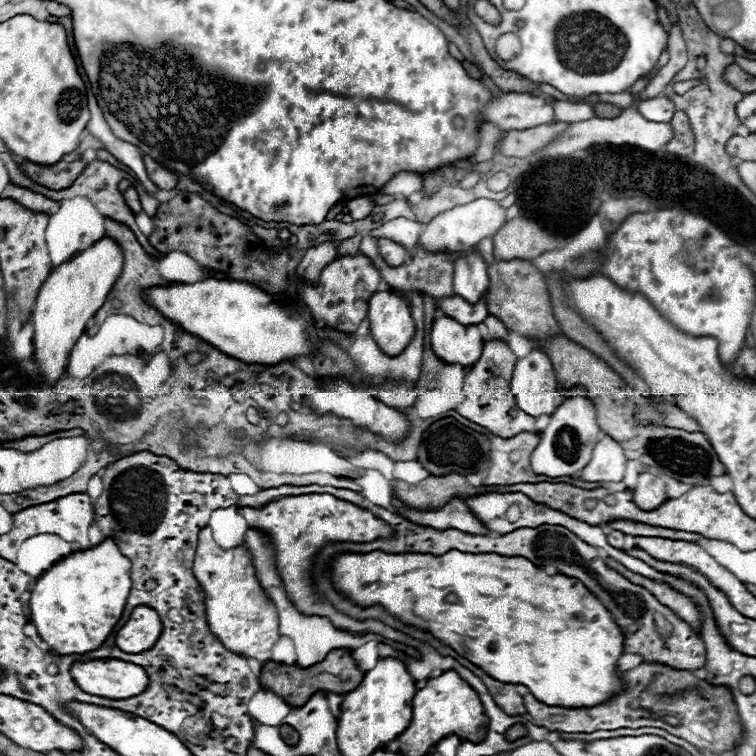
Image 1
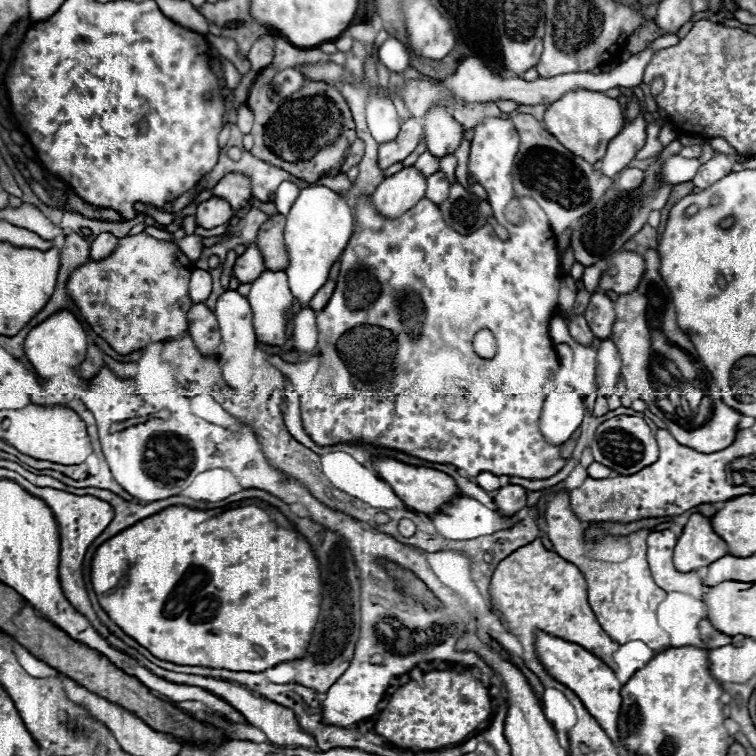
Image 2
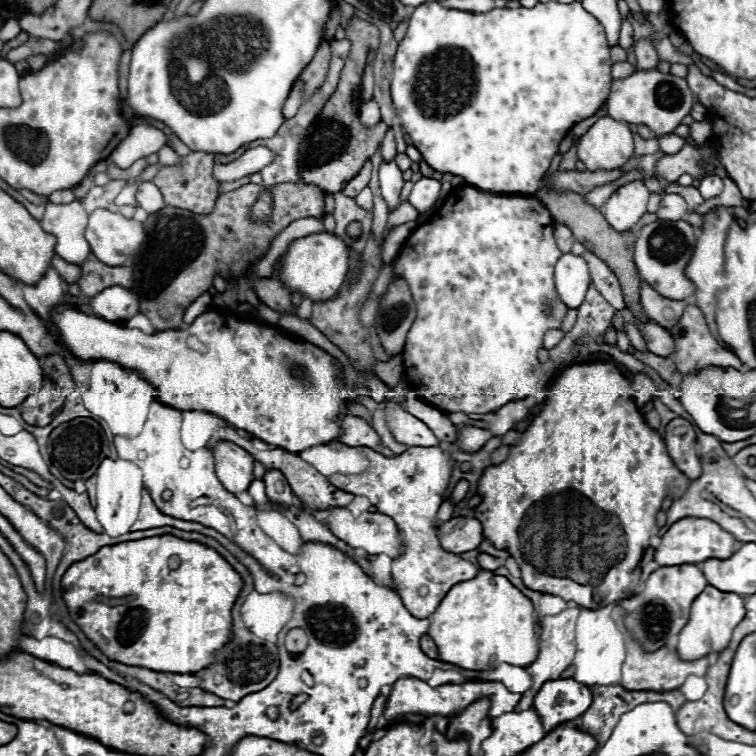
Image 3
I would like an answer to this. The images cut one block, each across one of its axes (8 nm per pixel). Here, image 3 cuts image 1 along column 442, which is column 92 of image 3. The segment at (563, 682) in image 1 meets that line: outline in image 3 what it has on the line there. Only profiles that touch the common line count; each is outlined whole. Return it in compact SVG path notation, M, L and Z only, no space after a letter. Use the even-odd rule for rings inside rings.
M176 536L104 546L104 550L74 562L62 578L62 598L72 620L104 656L128 666L172 674L192 674L212 664L212 654L232 636L230 610L242 590L240 574L218 552Z

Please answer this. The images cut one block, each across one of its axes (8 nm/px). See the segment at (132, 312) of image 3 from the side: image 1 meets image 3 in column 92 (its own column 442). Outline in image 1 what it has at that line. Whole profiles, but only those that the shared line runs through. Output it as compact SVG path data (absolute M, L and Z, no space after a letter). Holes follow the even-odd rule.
M456 294L454 296L442 296L442 298L438 298L438 308L446 316L458 320L464 326L480 324L488 316L488 308L486 308L484 300L478 306L470 306L470 302L466 302L464 298L458 298Z

